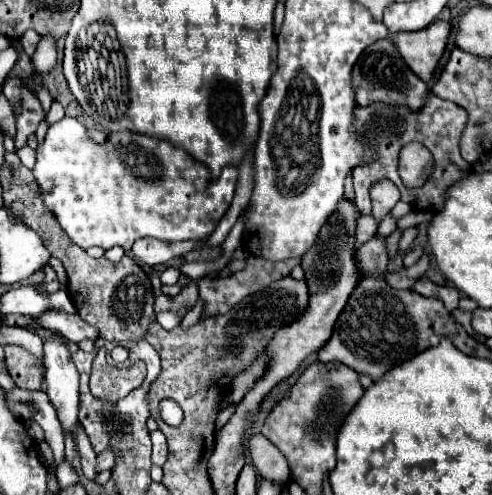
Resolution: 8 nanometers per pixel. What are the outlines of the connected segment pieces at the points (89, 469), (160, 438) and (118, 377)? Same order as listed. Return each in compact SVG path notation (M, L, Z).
M81 425L77 427L77 433L75 433L75 443L77 443L77 449L79 449L79 459L81 459L81 469L85 473L87 479L95 479L95 451L91 447L91 441L85 433L85 429L81 429Z
M157 429L151 433L151 441L153 441L153 455L151 461L153 465L163 465L167 461L167 439L165 435Z
M101 349L93 361L89 387L95 397L115 403L117 399L125 397L131 389L141 385L143 379L145 379L145 365L143 363L137 363L131 369L121 373L121 369L113 367L105 361L105 349Z

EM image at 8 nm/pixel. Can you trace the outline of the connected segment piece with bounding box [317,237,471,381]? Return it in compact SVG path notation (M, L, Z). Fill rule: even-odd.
M379 237L369 239L355 251L359 281L335 323L329 343L317 353L317 359L345 363L357 373L363 373L371 377L373 381L379 381L389 369L401 365L403 361L413 359L415 347L421 347L421 349L435 347L439 343L435 339L443 339L443 337L453 339L453 343L465 353L465 343L471 345L469 335L465 335L463 327L459 327L445 313L443 303L439 299L421 297L413 291L393 289L385 281L385 263L387 263L387 251L385 251L383 239ZM417 297L421 297L419 301L423 303L421 315L417 307Z

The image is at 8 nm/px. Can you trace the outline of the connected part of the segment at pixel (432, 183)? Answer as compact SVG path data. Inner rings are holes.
M427 93L425 105L419 111L413 111L411 107L397 107L397 105L383 105L381 101L375 101L367 107L357 107L353 111L353 123L357 125L357 133L369 141L369 145L377 145L377 161L369 161L369 165L359 165L353 171L353 185L355 185L355 203L361 215L371 213L371 201L369 201L369 185L377 179L391 179L399 191L401 201L409 203L413 209L423 211L439 211L443 205L443 193L449 185L453 185L457 179L461 179L469 171L469 163L459 155L459 137L463 133L463 127L467 123L467 111L455 105L453 101L445 101L437 97L435 93ZM411 141L421 141L435 159L433 171L427 179L427 183L419 189L407 189L397 173L397 157L399 149Z

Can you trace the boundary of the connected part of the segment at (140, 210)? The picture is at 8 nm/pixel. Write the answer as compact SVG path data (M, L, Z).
M63 117L49 127L43 145L37 149L33 175L43 191L45 205L53 211L73 243L83 249L91 245L99 245L103 249L121 245L125 251L129 251L141 237L155 237L165 243L207 239L229 209L237 183L237 167L225 167L219 179L211 183L209 171L201 163L193 161L183 149L155 137L119 131L111 133L109 143L105 145L89 143L87 129L75 117Z

